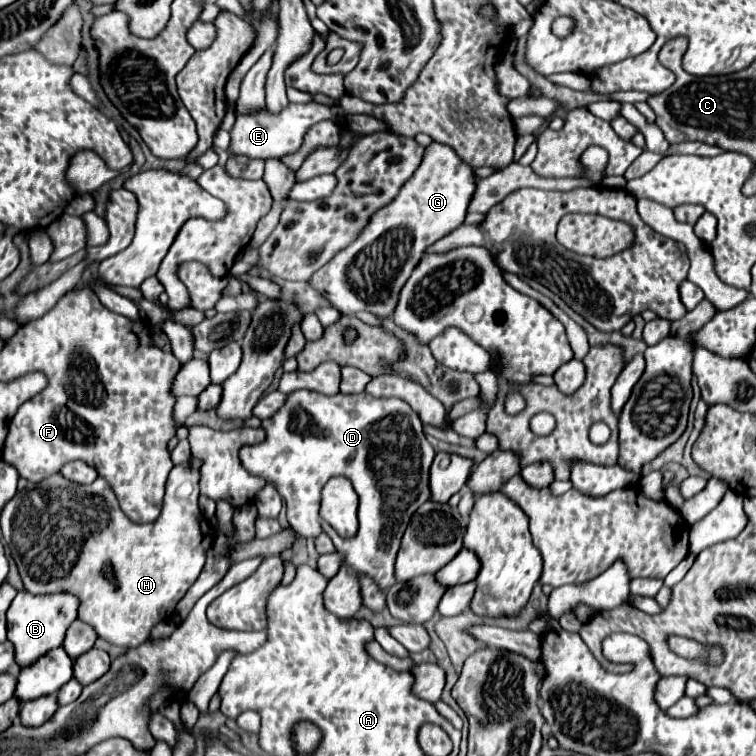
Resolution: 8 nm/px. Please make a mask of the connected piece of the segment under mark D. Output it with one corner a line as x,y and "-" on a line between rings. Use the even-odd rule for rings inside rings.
301,389
287,395
287,403
271,419
263,421
263,429
267,431
267,439
259,445
243,447
241,461
249,473
275,483
277,491
287,503
289,525
303,537
317,537
321,533
319,525
321,489
335,475
347,477
359,495
359,531
351,539
341,539
329,525
325,525
325,533
331,537
335,549
345,555
349,567
365,575
371,575
381,589
391,587
395,583
393,563
399,549
399,541
409,525
411,515
417,511
419,505
429,501
429,467
433,463
435,451
423,435
419,415
403,399
397,397
377,399
369,393
357,395
337,393
327,397
315,391
-
385,491
403,491
403,495
399,495
399,499
389,499
391,495
-
383,507
397,507
397,515
385,513

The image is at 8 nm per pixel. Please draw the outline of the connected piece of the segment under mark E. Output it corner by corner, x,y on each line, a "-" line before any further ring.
311,101
306,104
287,105
281,113
269,115
265,109
259,111
257,115
239,115
235,125
231,127
231,143
229,143
229,153
231,155
245,155
251,159
283,159
285,155
291,155
299,151
303,145
303,137
309,127
313,127
319,121
345,121
345,111
339,105
321,105

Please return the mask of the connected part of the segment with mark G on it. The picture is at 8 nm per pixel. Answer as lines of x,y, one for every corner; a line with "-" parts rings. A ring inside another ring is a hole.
431,143
415,175
401,187
399,195
377,211
359,239
339,251
311,279
311,285
327,297
341,313
369,311
387,317
395,311
399,291
421,261
425,247
445,237
465,221
467,205
475,191
475,173
451,147

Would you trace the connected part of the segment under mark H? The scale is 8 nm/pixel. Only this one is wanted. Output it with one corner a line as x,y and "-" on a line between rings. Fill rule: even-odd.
191,459
181,465
175,465
171,469
169,479
167,479
163,511
161,511
159,519
149,525
137,525
121,511
113,489
107,485
107,481
103,477
97,477
95,483
91,483
89,487
81,487
81,485
75,485
75,483
63,479
61,475
51,475
49,479
41,481
37,485
37,489
31,491
31,487
29,487
29,489
19,491
3,507
1,529
3,529
3,537
7,537
7,543
11,547
11,557
15,559
15,563
19,567
23,585
31,595
47,595
47,593
61,593
61,591
73,593
81,599
79,619
89,623
97,631
99,637
103,637
105,641
119,645
119,647
137,647
151,635
151,629
157,623
167,619
169,607
175,607
183,599
183,595
195,583
195,579
199,577
199,573
203,569
205,553
213,543
213,529
207,523
207,519
201,515
197,497
199,497
199,469
191,469
-
183,483
193,485
193,491
187,499
177,497
177,487
-
63,501
79,501
79,503
85,503
85,507
101,507
101,517
109,517
109,523
105,529
101,529
99,533
91,533
83,539
75,565
67,561
69,555
65,555
67,551
63,551
63,519
59,519
59,517
63,517
61,515
-
55,533
61,533
61,541
59,541
61,551
59,553
57,553

